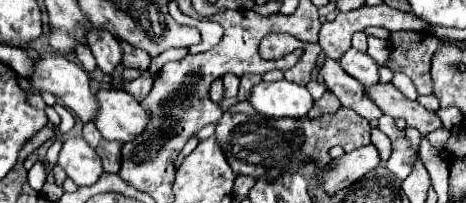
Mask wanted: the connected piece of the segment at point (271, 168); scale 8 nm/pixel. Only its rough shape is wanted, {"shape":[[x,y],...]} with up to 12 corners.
{"shape":[[237,101],[215,135],[235,173],[255,179],[329,163],[329,149],[371,143],[341,107],[271,119]]}

